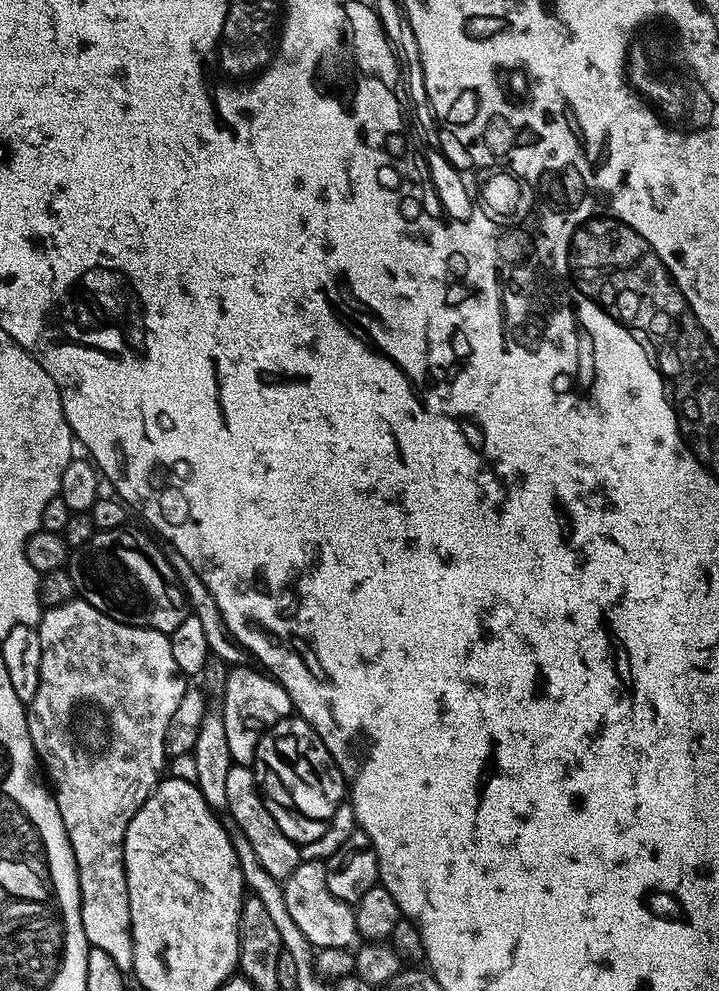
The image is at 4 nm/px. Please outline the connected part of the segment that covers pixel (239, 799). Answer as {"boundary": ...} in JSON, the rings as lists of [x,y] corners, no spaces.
{"boundary":[[[233,763],[230,774],[226,774],[226,794],[224,804],[232,815],[231,821],[236,823],[246,834],[246,838],[258,854],[258,862],[269,872],[275,880],[285,881],[301,864],[300,845],[296,841],[286,838],[278,826],[278,822],[270,814],[267,803],[258,787],[255,771],[249,765]]]}

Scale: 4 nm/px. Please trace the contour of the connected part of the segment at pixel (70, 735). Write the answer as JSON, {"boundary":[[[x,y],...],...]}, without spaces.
{"boundary":[[[73,598],[64,604],[54,605],[47,609],[40,617],[38,631],[42,644],[41,676],[37,693],[34,694],[28,712],[30,738],[39,763],[46,769],[47,779],[54,789],[56,805],[62,814],[62,822],[66,826],[70,846],[74,850],[78,882],[80,883],[82,928],[86,930],[88,943],[98,950],[106,950],[106,954],[110,954],[110,958],[114,958],[114,962],[119,966],[121,972],[128,974],[132,972],[132,923],[130,922],[130,902],[128,901],[126,870],[124,869],[124,839],[134,814],[138,814],[138,810],[146,802],[148,795],[155,790],[156,785],[162,779],[160,771],[163,768],[165,771],[166,768],[164,754],[166,726],[170,726],[170,718],[174,715],[174,710],[178,710],[178,702],[182,702],[184,693],[188,691],[190,684],[178,670],[178,662],[174,662],[174,653],[171,652],[168,641],[169,633],[123,624],[102,614],[102,610],[94,610],[94,606],[90,606],[85,600]]]}

